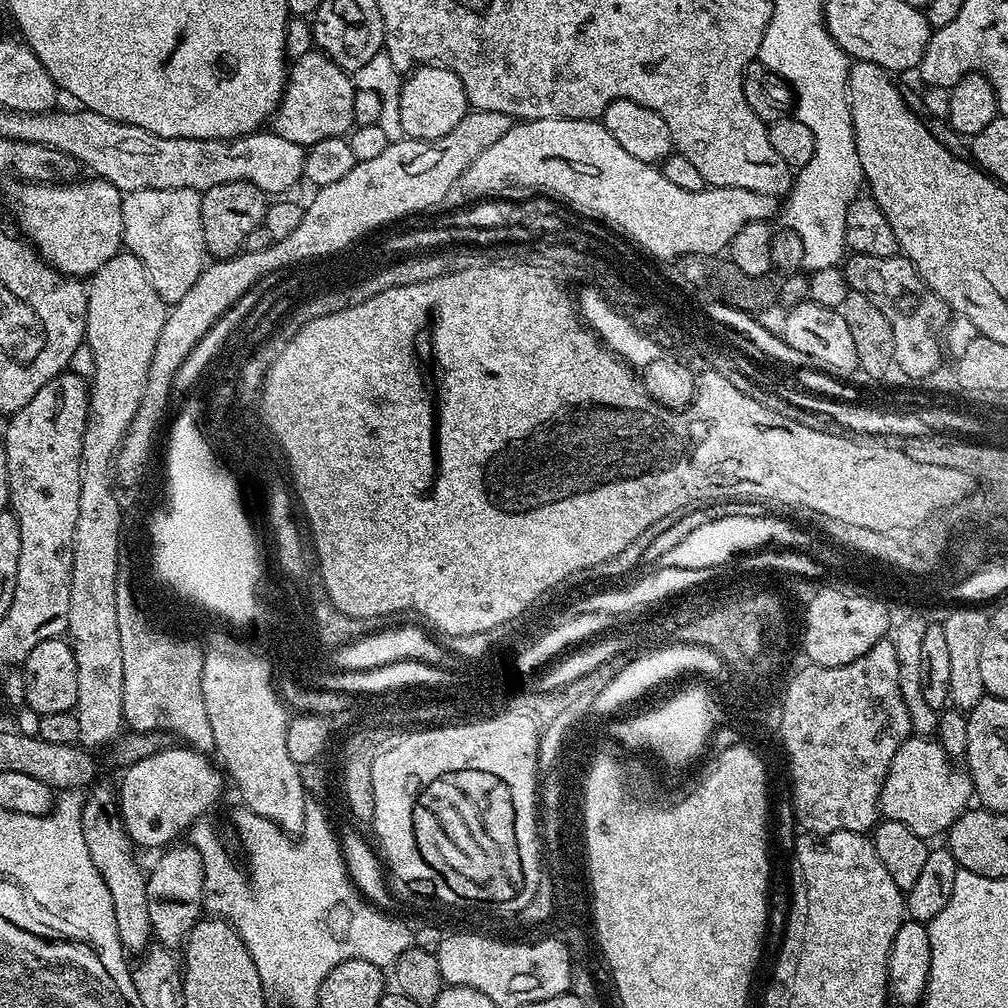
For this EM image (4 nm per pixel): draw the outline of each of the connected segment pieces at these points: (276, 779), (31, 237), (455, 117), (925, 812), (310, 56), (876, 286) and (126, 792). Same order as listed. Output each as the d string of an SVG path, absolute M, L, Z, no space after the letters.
M208 654L205 655L204 657L204 665L202 666L202 698L204 699L204 701L206 702L206 714L208 715L208 717L210 718L210 730L214 730L214 742L216 743L216 747L214 749L215 755L220 755L222 759L224 759L224 764L223 767L226 769L227 772L227 768L228 767L228 772L227 775L230 777L231 780L231 776L232 775L232 780L234 783L236 783L236 788L238 791L240 791L240 796L242 799L245 800L246 803L246 808L247 811L249 812L257 812L259 814L259 816L264 816L266 819L268 820L273 820L275 822L275 824L280 825L281 828L284 829L285 833L288 834L296 834L299 833L300 827L302 826L302 803L301 803L301 799L302 799L302 776L301 776L301 765L294 763L293 760L288 760L288 755L287 752L285 751L285 746L284 746L284 736L285 736L285 720L284 720L284 712L281 711L280 708L280 704L276 703L276 697L272 694L272 689L269 688L269 682L268 682L268 668L265 667L264 663L261 663L260 660L257 659L252 659L252 656L248 656L248 655L239 655L239 654L234 654L233 656L230 657L222 657L220 655L217 654Z
M77 178L71 182L12 182L8 188L8 208L21 228L23 239L35 248L40 259L63 276L88 278L121 251L124 238L122 206L124 196L109 180Z
M420 66L403 81L400 90L400 113L405 137L413 140L442 138L450 134L450 130L458 126L458 122L462 122L469 110L464 84L458 78L458 74L454 74L449 68Z
M913 734L902 742L894 754L890 770L880 791L879 815L886 820L902 822L914 834L931 838L947 833L973 799L972 778L967 771L952 772L953 765L939 739L924 734Z
M319 50L307 52L302 54L302 58L291 61L286 72L284 95L281 96L280 103L274 113L274 121L276 120L274 131L282 138L286 138L286 142L305 146L317 144L326 138L343 137L344 131L353 127L354 94L357 85L352 84L352 80L353 77L349 73L339 68L329 56Z
M852 254L843 261L842 267L849 289L870 298L870 301L874 302L878 310L882 310L882 314L886 314L886 319L890 321L896 343L895 367L901 368L907 378L916 378L921 373L933 371L933 365L937 365L937 362L931 338L943 323L944 313L949 307L948 303L922 279L912 260L905 256L878 259L870 254L861 256Z
M179 746L180 748L161 747L150 758L139 760L136 764L129 764L123 769L124 777L120 780L119 815L122 817L124 831L133 845L141 844L144 848L160 848L171 845L172 840L179 832L187 833L192 825L201 819L200 816L220 796L220 787L223 786L225 777L221 769L208 761L205 753L196 751L191 746Z

